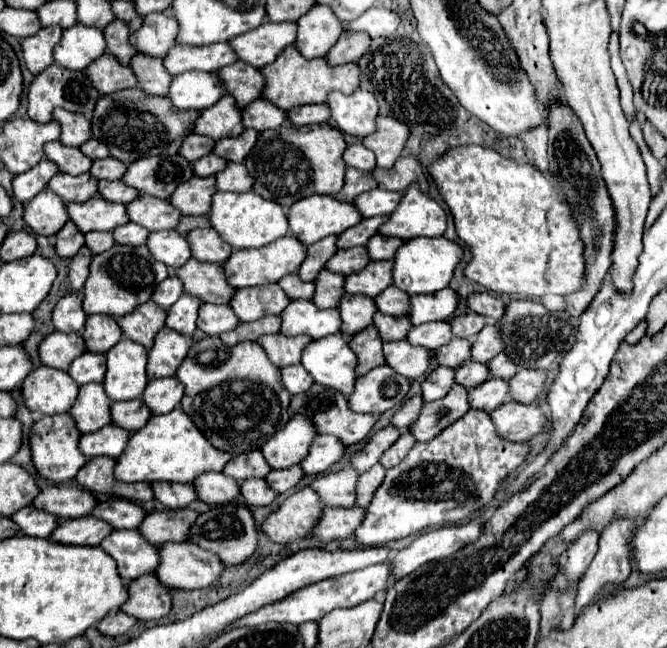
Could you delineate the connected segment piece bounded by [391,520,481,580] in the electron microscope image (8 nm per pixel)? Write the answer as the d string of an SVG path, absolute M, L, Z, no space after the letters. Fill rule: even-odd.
M471 520L461 526L443 526L421 534L409 548L399 550L391 558L391 580L401 580L427 562L455 554L465 546L465 542L471 542L471 538L479 536L479 526L479 520Z

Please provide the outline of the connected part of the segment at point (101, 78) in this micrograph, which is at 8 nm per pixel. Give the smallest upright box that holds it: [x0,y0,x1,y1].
[87,54,137,94]

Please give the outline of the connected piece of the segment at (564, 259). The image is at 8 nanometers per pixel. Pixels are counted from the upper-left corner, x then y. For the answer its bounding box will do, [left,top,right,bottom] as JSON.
[429,146,585,300]

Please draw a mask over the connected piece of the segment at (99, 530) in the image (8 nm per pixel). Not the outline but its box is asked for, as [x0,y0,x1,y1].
[51,516,113,546]

